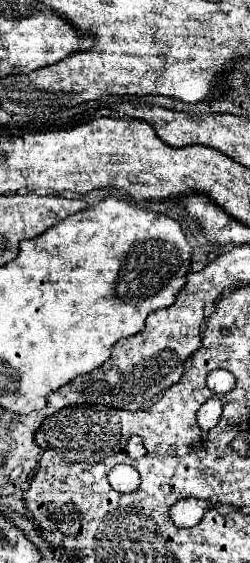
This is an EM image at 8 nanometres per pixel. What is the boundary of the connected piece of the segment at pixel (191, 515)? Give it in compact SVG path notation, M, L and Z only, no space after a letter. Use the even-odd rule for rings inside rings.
M195 498L182 499L170 506L170 520L178 528L192 528L202 520L202 512L206 510L206 501Z

